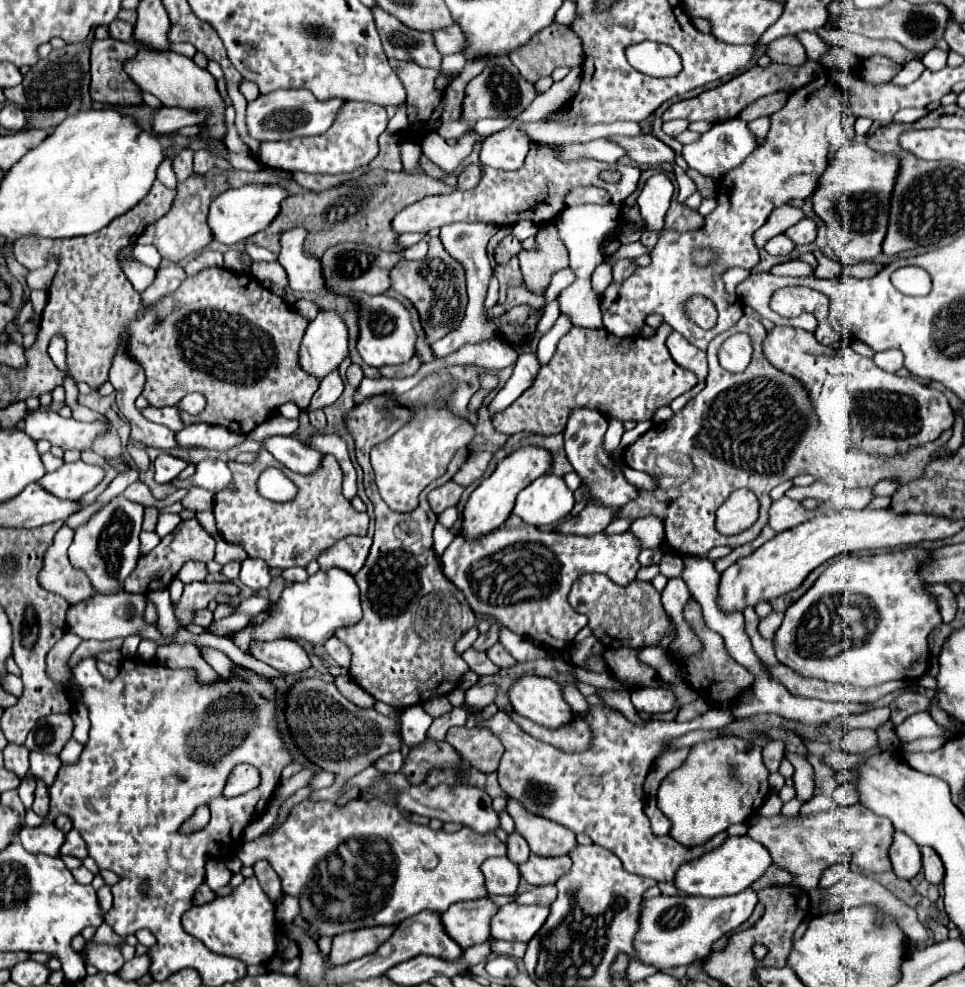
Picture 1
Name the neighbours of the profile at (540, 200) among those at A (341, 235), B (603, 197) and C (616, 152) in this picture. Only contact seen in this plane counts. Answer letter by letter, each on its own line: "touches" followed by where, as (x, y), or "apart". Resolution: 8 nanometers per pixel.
A: touches (400, 211)
B: touches (587, 186)
C: touches (585, 156)

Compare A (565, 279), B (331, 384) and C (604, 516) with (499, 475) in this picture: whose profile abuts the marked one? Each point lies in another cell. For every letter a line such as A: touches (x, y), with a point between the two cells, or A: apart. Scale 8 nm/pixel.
A: apart
B: apart
C: apart

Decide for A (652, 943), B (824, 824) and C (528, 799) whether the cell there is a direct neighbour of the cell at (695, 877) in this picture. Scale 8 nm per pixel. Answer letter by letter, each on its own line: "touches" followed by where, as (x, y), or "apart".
A: touches (716, 897)
B: touches (763, 845)
C: touches (697, 858)

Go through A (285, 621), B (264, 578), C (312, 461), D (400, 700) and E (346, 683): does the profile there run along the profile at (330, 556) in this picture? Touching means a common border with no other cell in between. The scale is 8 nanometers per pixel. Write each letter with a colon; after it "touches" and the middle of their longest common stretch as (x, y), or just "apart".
A: touches (338, 567)
B: apart
C: apart
D: touches (367, 556)
E: apart

